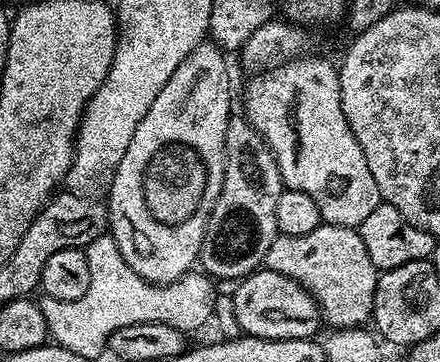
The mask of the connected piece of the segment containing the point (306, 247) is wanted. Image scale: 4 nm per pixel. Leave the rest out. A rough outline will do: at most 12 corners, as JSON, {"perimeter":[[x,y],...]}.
{"perimeter":[[355,228],[277,235],[264,267],[299,283],[331,328],[374,314]]}

